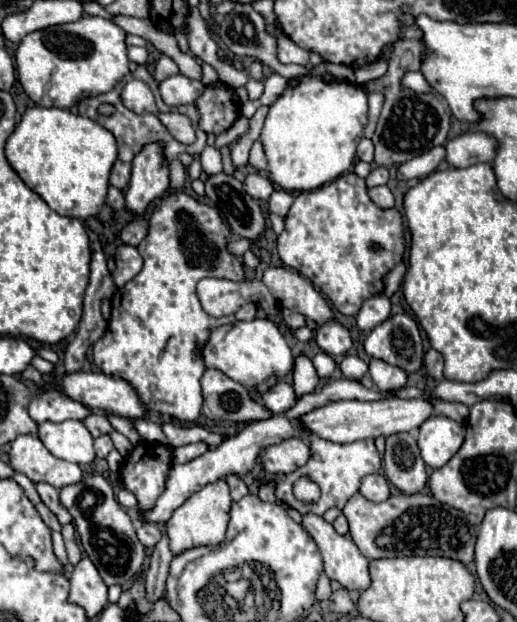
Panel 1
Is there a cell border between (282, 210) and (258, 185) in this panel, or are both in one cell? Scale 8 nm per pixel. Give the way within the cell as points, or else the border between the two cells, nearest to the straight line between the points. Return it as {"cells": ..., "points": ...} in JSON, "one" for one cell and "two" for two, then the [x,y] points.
{"cells":"two","points":[[265,203],[268,201],[268,198],[270,198],[272,192],[276,188]]}

